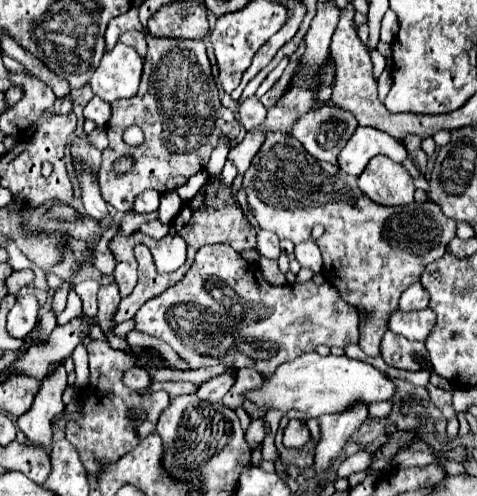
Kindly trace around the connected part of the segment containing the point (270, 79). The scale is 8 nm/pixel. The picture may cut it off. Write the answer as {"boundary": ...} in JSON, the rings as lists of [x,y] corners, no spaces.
{"boundary":[[[285,57],[278,64],[278,66],[276,66],[276,68],[274,68],[274,70],[272,70],[272,72],[270,72],[268,76],[266,76],[266,80],[264,80],[264,82],[260,84],[260,88],[256,90],[256,96],[258,96],[258,98],[260,98],[260,96],[262,96],[264,92],[268,92],[268,90],[270,90],[270,88],[274,86],[274,82],[276,82],[276,80],[278,80],[278,78],[282,76],[282,72],[284,72],[288,63],[289,63],[289,58]]]}

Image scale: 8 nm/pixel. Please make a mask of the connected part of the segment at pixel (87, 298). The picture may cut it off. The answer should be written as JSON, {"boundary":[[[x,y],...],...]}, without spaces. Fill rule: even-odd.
{"boundary":[[[84,280],[84,282],[78,282],[76,286],[78,286],[78,294],[82,294],[84,314],[88,314],[88,316],[96,316],[96,312],[98,312],[98,304],[96,304],[98,282],[94,282],[94,280]]]}

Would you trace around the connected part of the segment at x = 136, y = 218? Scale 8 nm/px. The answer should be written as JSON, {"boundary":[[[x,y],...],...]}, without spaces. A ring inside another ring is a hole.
{"boundary":[[[128,212],[120,224],[120,232],[124,236],[130,236],[132,232],[136,232],[140,228],[140,224],[154,220],[154,214],[138,214],[138,212]]]}

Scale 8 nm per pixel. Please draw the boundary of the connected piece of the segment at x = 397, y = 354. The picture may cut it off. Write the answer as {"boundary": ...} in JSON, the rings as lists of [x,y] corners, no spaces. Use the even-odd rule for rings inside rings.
{"boundary":[[[386,332],[380,342],[380,356],[388,366],[400,370],[418,370],[418,356],[424,356],[426,348],[420,342],[410,342],[404,336],[396,336],[394,332]]]}

